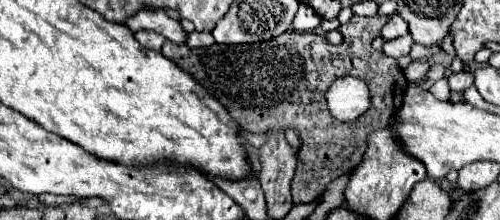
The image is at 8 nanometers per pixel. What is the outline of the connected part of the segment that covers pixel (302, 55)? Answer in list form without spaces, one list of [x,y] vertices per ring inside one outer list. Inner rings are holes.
[[[353,16],[347,24],[339,26],[339,32],[345,38],[339,46],[329,44],[327,38],[319,34],[285,32],[273,40],[245,46],[213,44],[209,48],[191,50],[185,44],[167,42],[161,52],[185,72],[197,74],[199,84],[207,80],[205,90],[227,98],[221,100],[221,104],[241,128],[251,132],[293,128],[299,134],[301,148],[291,194],[293,204],[301,204],[313,202],[331,180],[353,170],[365,154],[369,134],[385,128],[391,116],[401,108],[407,78],[397,66],[397,60],[387,58],[385,54],[375,54],[371,46],[373,38],[381,34],[381,28],[389,18],[391,16]],[[347,74],[365,80],[371,92],[371,108],[367,116],[359,116],[351,126],[337,122],[325,100],[325,92],[337,76]]]

